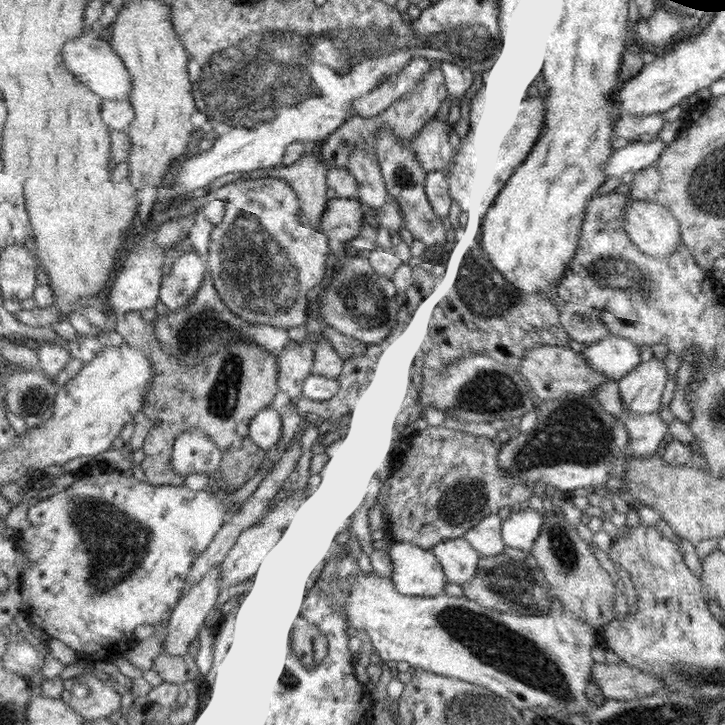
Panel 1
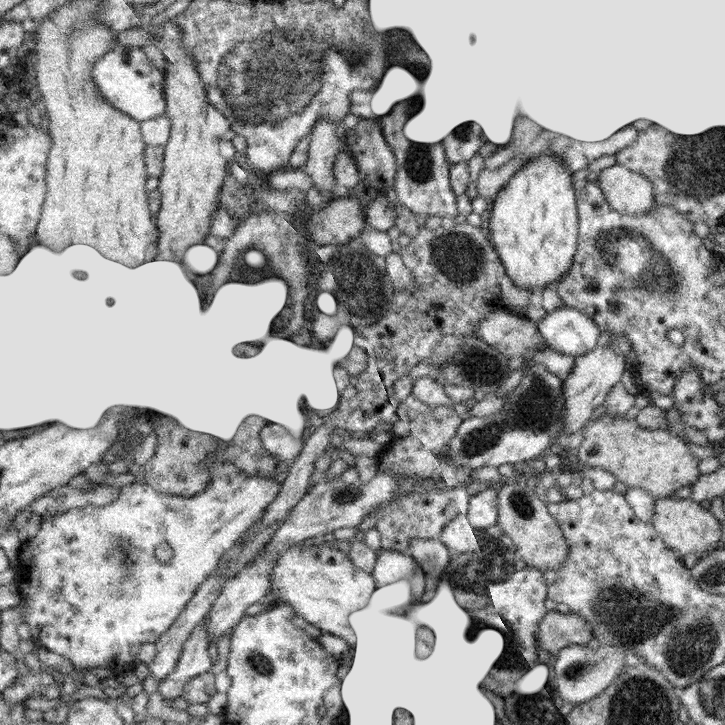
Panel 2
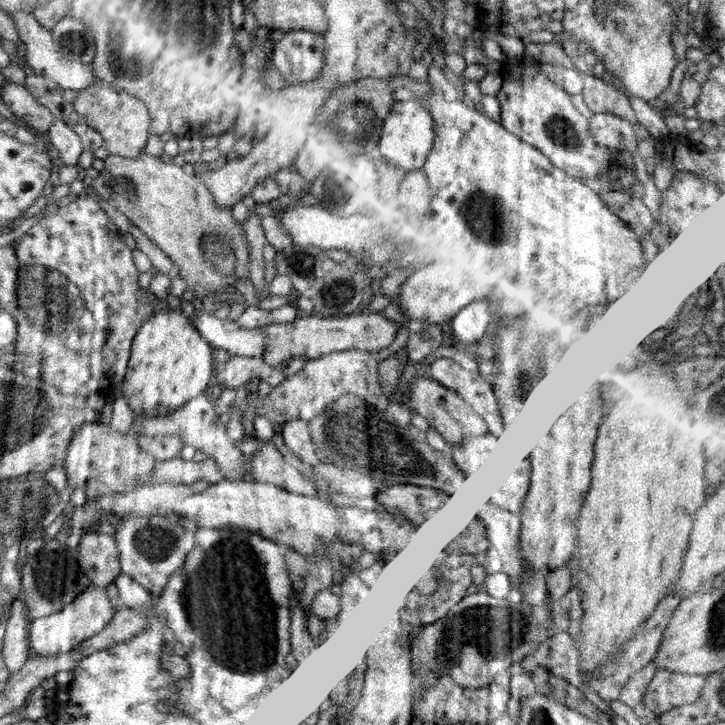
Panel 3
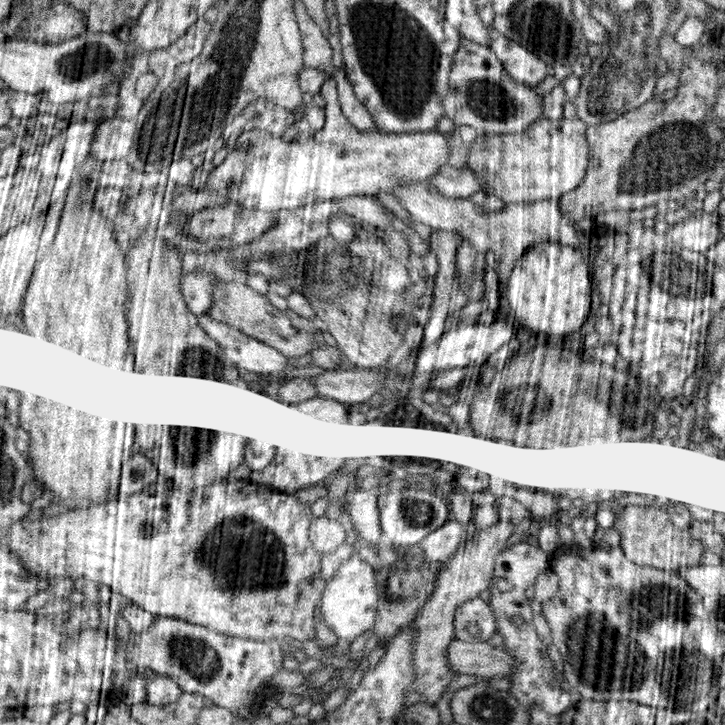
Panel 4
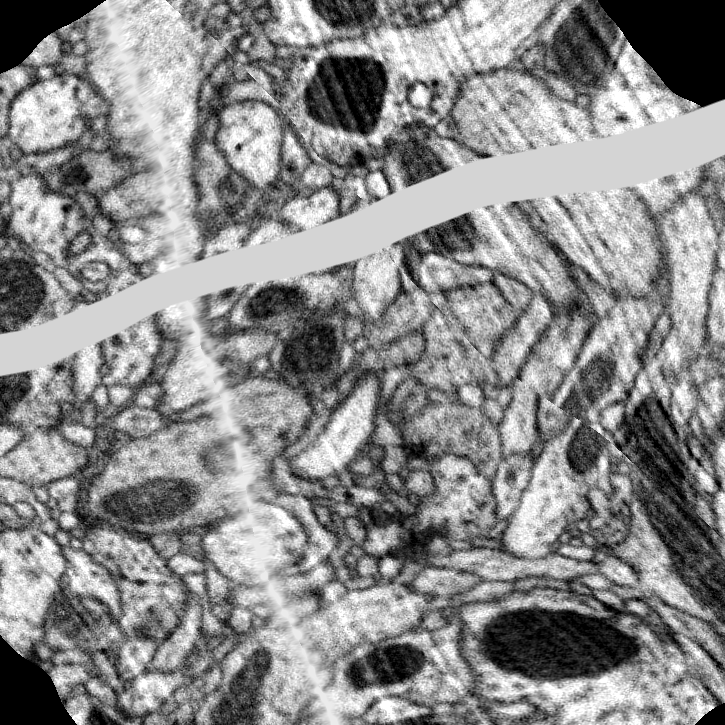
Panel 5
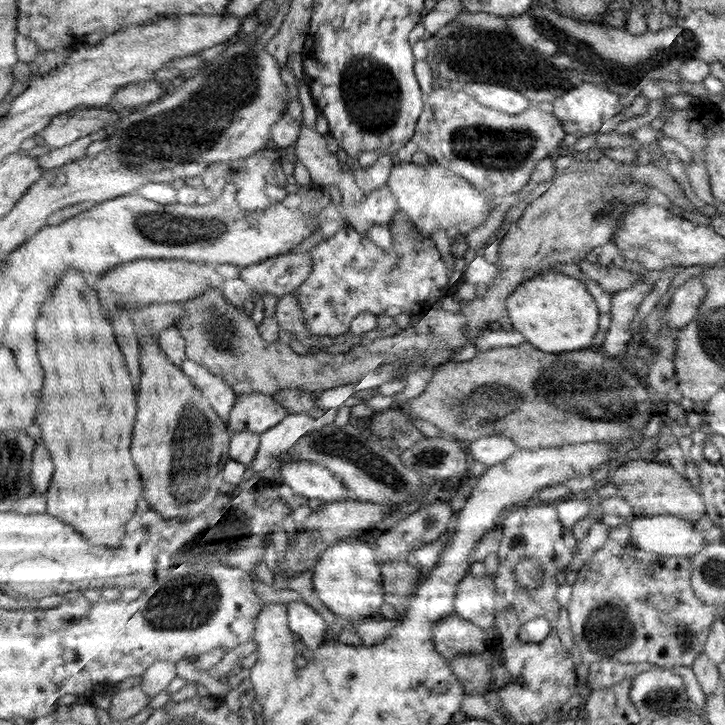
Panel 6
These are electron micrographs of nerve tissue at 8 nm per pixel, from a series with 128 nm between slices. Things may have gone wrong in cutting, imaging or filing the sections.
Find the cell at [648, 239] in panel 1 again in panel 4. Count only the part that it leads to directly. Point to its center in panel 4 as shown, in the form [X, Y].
[554, 158]

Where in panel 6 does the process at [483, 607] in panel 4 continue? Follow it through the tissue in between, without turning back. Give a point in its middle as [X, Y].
[476, 600]

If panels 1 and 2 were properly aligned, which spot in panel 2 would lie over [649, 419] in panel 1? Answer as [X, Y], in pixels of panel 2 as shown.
[618, 390]

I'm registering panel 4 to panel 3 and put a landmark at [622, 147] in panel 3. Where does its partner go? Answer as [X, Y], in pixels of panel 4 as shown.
[150, 669]

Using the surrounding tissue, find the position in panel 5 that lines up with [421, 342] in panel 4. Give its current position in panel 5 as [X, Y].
[362, 448]

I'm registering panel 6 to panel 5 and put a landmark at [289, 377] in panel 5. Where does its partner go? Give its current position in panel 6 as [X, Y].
[435, 418]

